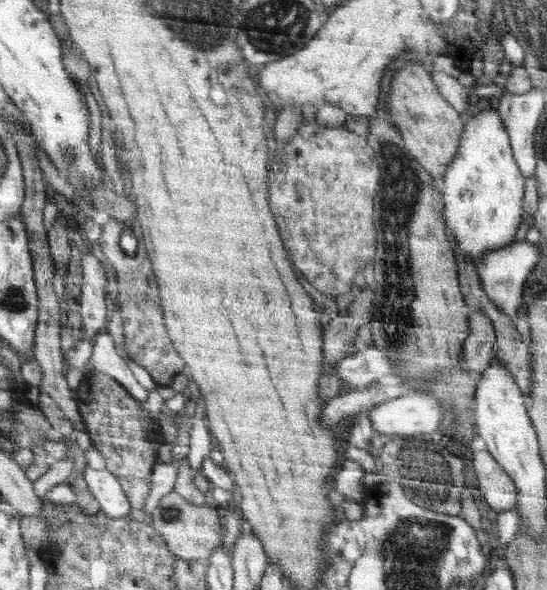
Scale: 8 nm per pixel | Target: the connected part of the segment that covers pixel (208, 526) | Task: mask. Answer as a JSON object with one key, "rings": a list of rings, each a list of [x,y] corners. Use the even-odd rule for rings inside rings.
{"rings":[[[169,492],[165,497],[161,498],[161,501],[157,504],[157,507],[151,513],[151,525],[164,536],[165,542],[169,549],[172,550],[174,555],[179,558],[183,558],[189,561],[208,561],[211,555],[223,545],[223,539],[221,538],[221,524],[219,524],[219,516],[217,515],[217,505],[211,500],[207,501],[201,507],[197,507],[191,501],[187,500],[179,492]]]}

